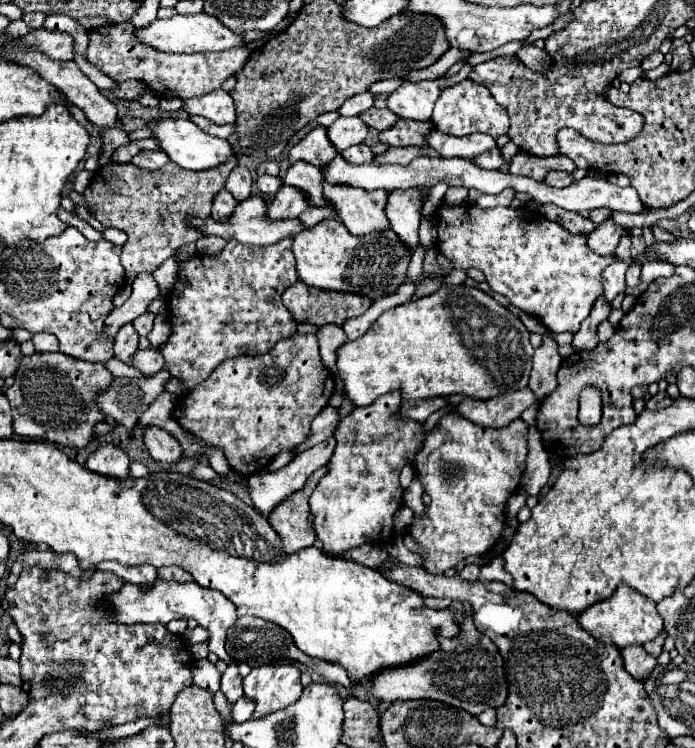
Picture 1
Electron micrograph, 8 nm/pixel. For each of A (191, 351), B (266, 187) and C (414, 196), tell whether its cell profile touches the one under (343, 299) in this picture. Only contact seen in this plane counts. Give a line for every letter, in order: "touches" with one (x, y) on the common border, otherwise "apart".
A: touches (286, 306)
B: apart
C: apart

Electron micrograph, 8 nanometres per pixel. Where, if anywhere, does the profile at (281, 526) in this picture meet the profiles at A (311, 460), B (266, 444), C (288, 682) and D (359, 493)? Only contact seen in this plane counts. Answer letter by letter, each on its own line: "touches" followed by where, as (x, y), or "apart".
A: touches (298, 491)
B: apart
C: apart
D: touches (315, 488)

